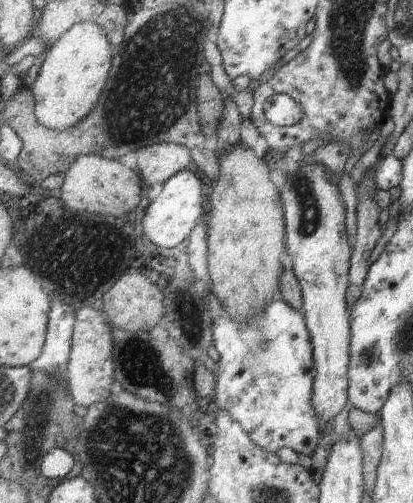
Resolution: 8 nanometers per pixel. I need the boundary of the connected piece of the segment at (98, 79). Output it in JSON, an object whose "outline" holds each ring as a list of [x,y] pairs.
{"outline":[[[85,21],[69,29],[48,50],[47,57],[40,67],[38,78],[32,85],[32,92],[36,99],[37,119],[53,131],[67,131],[87,119],[87,115],[91,113],[91,109],[95,107],[95,103],[101,97],[101,91],[103,91],[105,81],[109,77],[111,59],[113,59],[115,52],[116,48],[112,41],[108,39],[105,31],[97,23]]]}

